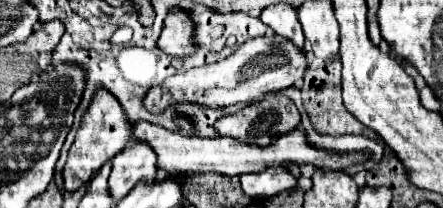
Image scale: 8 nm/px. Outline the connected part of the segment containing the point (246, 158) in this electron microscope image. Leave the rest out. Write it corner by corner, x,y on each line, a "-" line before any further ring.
136,122
134,124
134,138
148,142
154,152
158,154
158,168
174,174
194,174
194,172
218,172
226,176
240,176
246,172
262,172
266,168
290,168
292,164
304,166
310,164
314,168
328,168
328,170
342,170
352,164
366,164
370,162
372,154
360,154
360,152
346,152
338,154
326,148
316,148
306,140
306,132
302,128
290,130
282,136
278,136
268,146
256,146
246,144
230,136
218,136
218,138
200,138
200,136
184,136
180,132
170,132
162,126
150,124
150,122

